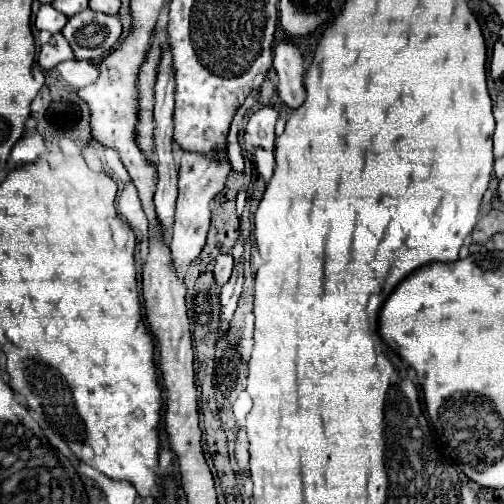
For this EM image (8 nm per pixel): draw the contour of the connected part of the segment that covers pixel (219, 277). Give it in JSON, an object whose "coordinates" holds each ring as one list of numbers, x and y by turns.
{"coordinates":[[221,254,221,256,217,256,215,266,213,266,213,276,215,276,217,286,225,286,225,284,229,282,231,270,233,270,233,256,231,256,231,254]]}

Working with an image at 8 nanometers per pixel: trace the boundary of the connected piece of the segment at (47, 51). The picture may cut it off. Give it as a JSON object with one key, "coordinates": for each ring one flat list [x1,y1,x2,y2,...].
{"coordinates":[[61,32,53,34,51,40,47,44,43,44,39,50,39,64,45,70,49,70,49,68,53,68,59,62,65,62,69,58,73,58,73,50]]}

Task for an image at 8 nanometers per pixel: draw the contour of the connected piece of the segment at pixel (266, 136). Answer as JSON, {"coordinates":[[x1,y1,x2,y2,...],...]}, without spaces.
{"coordinates":[[263,106,263,108,255,110,247,122,247,128,245,128,245,146,273,150,273,146,275,146,275,122,277,122,275,108]]}

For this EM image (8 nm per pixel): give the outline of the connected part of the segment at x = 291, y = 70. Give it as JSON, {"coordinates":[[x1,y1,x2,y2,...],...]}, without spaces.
{"coordinates":[[281,40,275,44,273,50,273,68,279,76,277,92,281,100,289,108,297,108,305,100,305,88,303,88,303,56,299,48,287,40]]}

